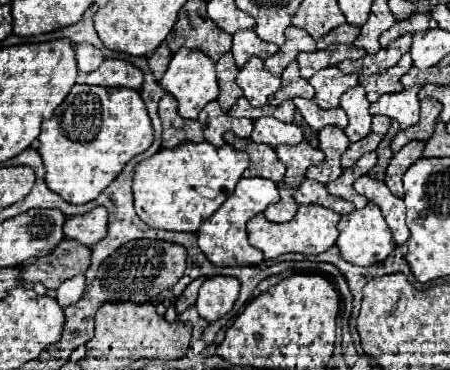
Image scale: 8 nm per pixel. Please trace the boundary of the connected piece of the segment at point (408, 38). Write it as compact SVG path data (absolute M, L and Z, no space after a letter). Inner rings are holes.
M408 33L408 35L402 35L400 39L396 39L394 43L390 43L388 47L380 49L376 55L366 55L360 61L342 61L342 63L338 63L338 69L342 73L358 73L358 75L360 73L364 73L364 75L382 73L382 71L394 67L400 61L400 57L404 53L408 53L410 45L412 45L412 35Z

